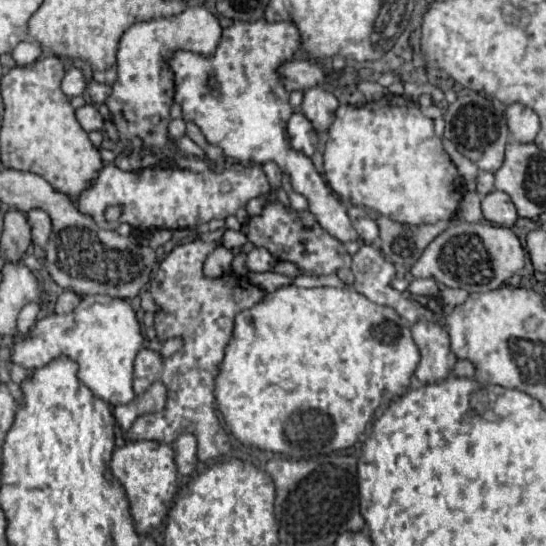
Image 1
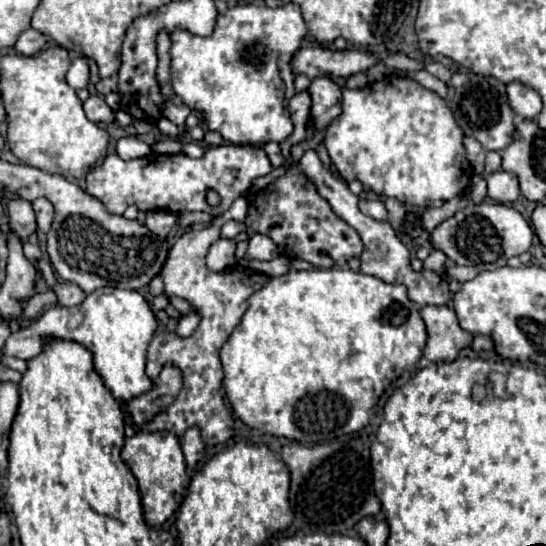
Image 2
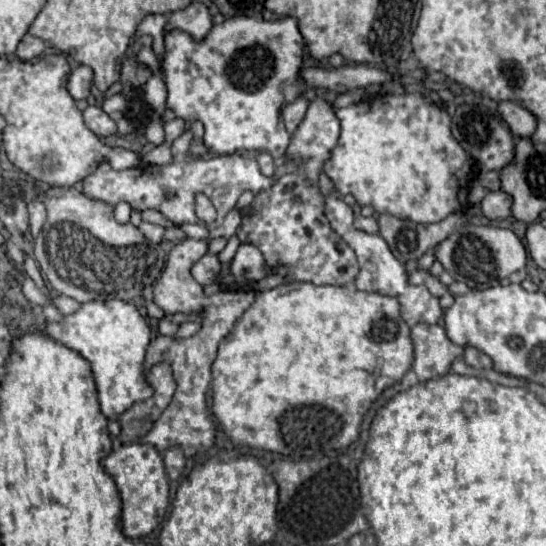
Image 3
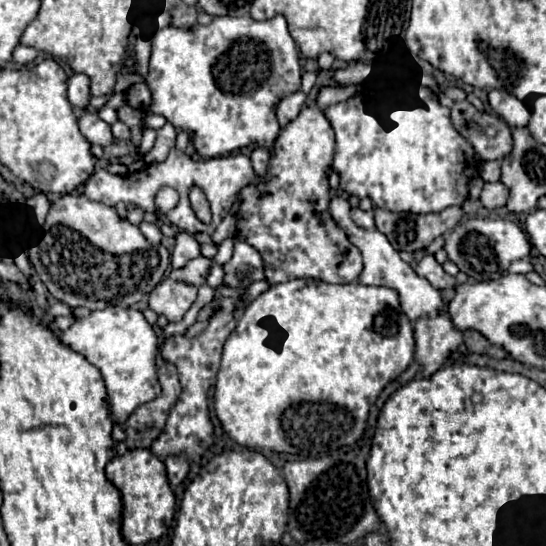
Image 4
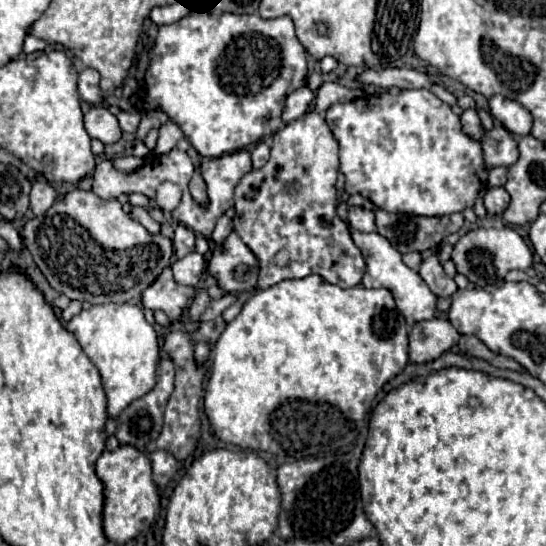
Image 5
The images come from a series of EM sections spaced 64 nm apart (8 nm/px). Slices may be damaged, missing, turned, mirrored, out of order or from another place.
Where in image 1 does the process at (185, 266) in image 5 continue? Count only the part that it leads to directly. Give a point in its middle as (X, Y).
(218, 264)

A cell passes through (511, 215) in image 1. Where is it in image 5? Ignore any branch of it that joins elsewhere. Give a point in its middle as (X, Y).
(497, 200)

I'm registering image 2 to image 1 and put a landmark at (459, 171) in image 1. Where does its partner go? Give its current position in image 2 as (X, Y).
(464, 152)

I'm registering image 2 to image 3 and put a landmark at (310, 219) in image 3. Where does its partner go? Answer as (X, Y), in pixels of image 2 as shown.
(316, 204)

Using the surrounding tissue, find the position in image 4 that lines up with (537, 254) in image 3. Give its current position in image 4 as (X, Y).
(537, 244)

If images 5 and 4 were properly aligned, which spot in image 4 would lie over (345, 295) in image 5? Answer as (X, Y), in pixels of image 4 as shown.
(346, 292)

